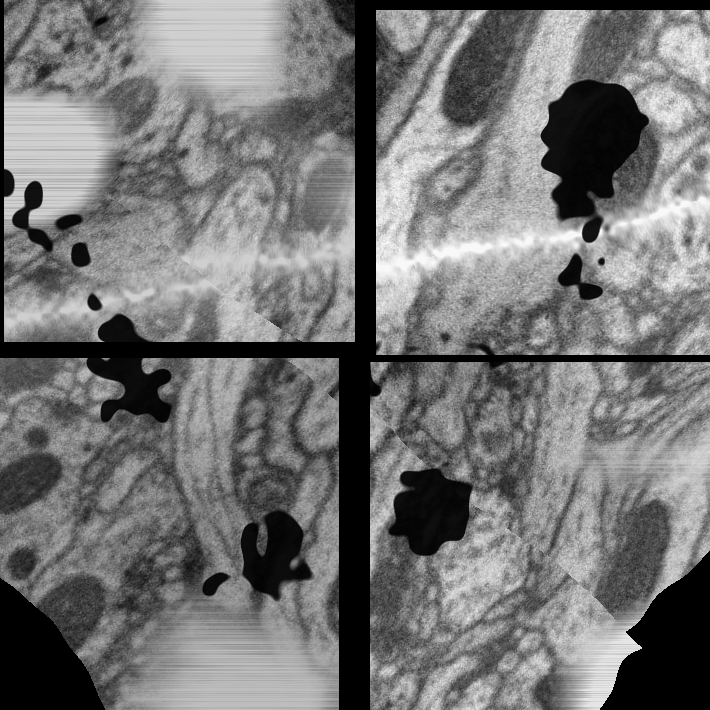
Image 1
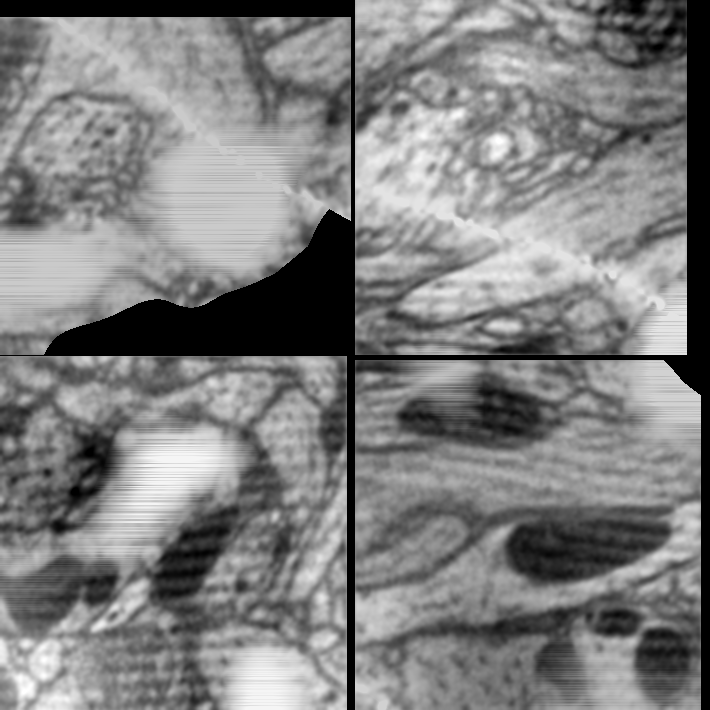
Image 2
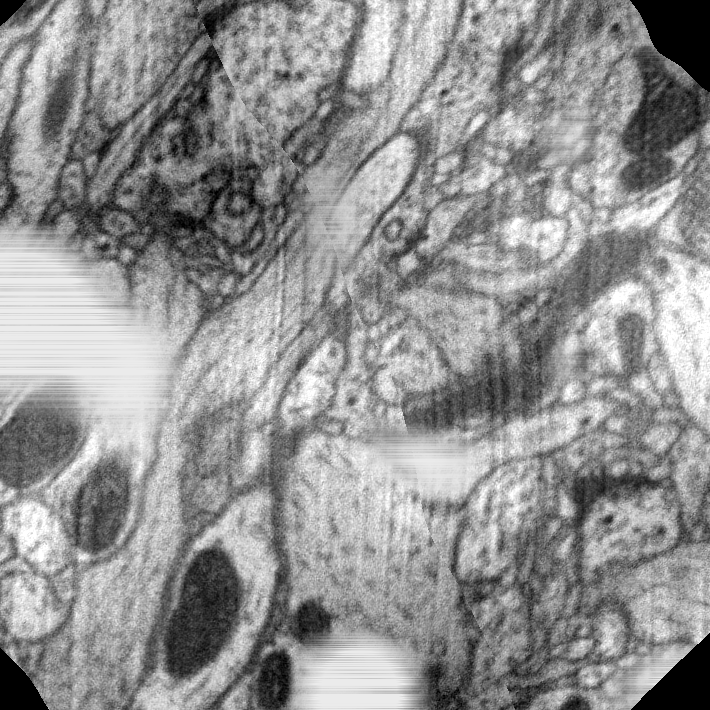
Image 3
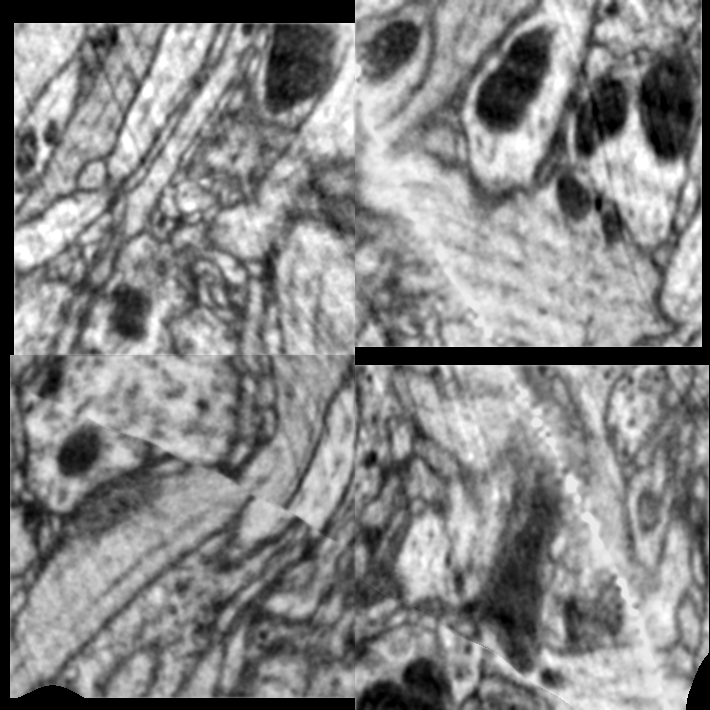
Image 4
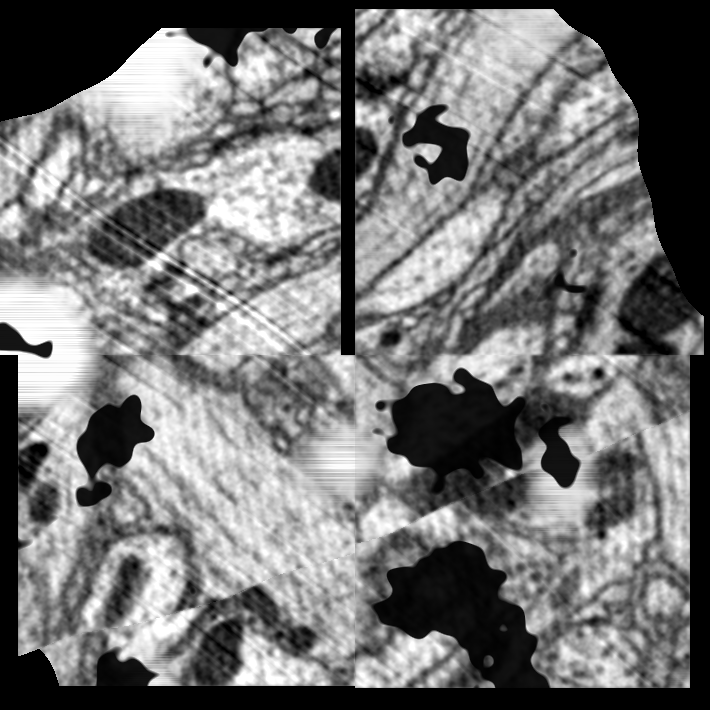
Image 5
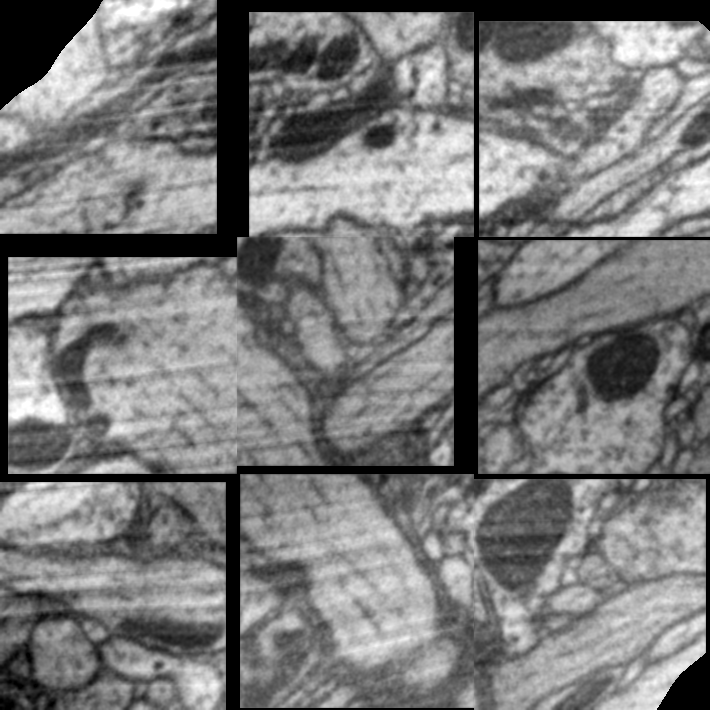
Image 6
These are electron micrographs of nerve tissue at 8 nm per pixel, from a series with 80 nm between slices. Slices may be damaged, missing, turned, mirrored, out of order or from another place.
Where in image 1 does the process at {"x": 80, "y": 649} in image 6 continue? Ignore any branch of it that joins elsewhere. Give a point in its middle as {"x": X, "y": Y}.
{"x": 690, "y": 52}

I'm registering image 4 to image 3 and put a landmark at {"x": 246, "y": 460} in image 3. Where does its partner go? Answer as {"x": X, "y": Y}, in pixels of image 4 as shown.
{"x": 443, "y": 216}

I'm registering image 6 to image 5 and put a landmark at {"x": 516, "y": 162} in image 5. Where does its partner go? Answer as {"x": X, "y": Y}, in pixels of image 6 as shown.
{"x": 649, "y": 224}

